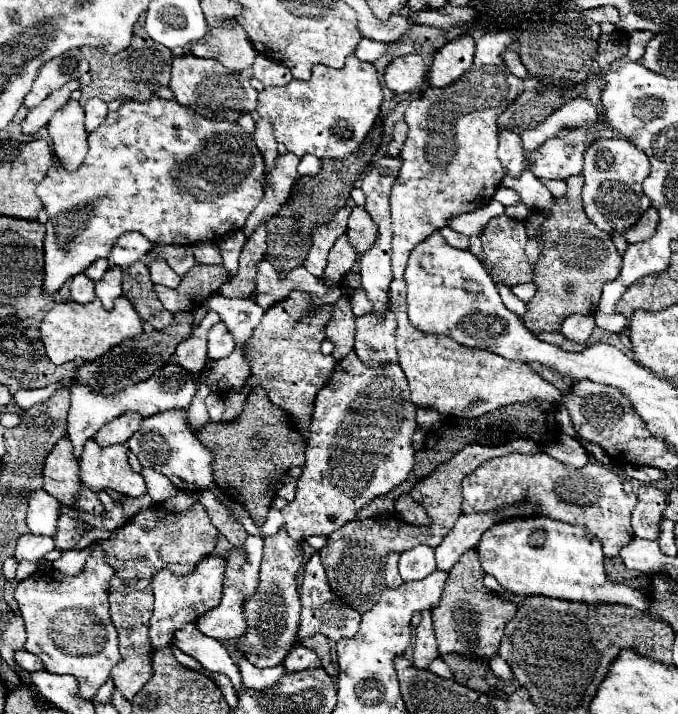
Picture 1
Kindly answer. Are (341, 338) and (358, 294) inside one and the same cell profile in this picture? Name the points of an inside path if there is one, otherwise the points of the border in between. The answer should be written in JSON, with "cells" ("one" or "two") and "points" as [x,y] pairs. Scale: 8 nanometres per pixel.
{"cells":"two","points":[[347,295],[349,303],[352,307],[353,314],[357,318]]}

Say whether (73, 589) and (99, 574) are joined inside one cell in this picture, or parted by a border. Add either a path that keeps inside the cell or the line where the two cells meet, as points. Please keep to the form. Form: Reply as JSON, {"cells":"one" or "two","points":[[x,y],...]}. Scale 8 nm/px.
{"cells":"one","points":[[101,578]]}

